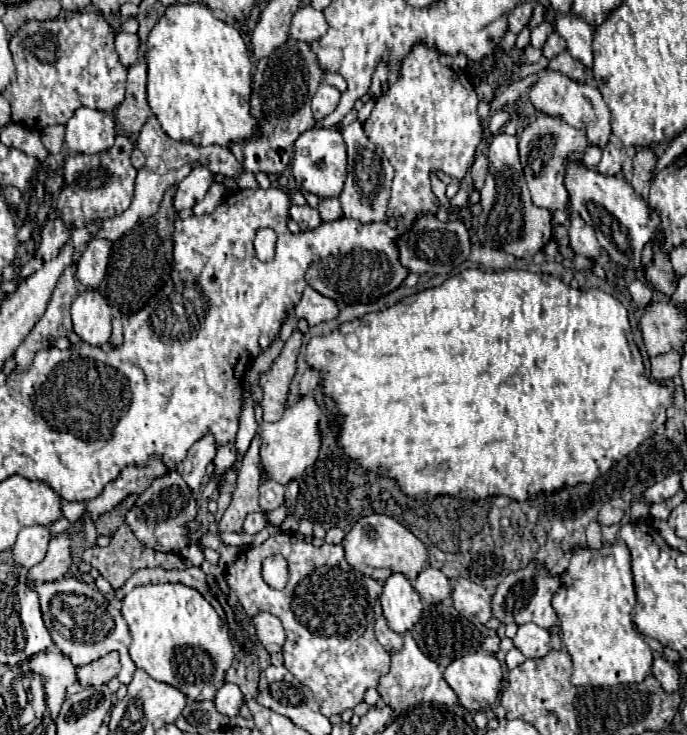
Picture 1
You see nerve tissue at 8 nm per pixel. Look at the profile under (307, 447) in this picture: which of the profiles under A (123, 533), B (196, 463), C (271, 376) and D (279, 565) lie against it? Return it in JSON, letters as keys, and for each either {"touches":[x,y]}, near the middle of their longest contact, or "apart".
{"A":"apart","B":"apart","C":{"touches":[278,419]},"D":"apart"}

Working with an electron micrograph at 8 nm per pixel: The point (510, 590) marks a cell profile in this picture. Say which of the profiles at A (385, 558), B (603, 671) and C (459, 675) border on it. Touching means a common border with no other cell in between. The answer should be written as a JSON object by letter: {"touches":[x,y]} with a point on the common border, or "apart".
{"A":"apart","B":{"touches":[552,599]},"C":"apart"}

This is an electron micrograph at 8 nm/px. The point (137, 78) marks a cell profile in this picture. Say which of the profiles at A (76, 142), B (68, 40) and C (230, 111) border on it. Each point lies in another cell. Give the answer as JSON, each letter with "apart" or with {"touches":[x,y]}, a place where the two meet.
{"A":{"touches":[115,122]},"B":{"touches":[125,91]},"C":{"touches":[146,88]}}

